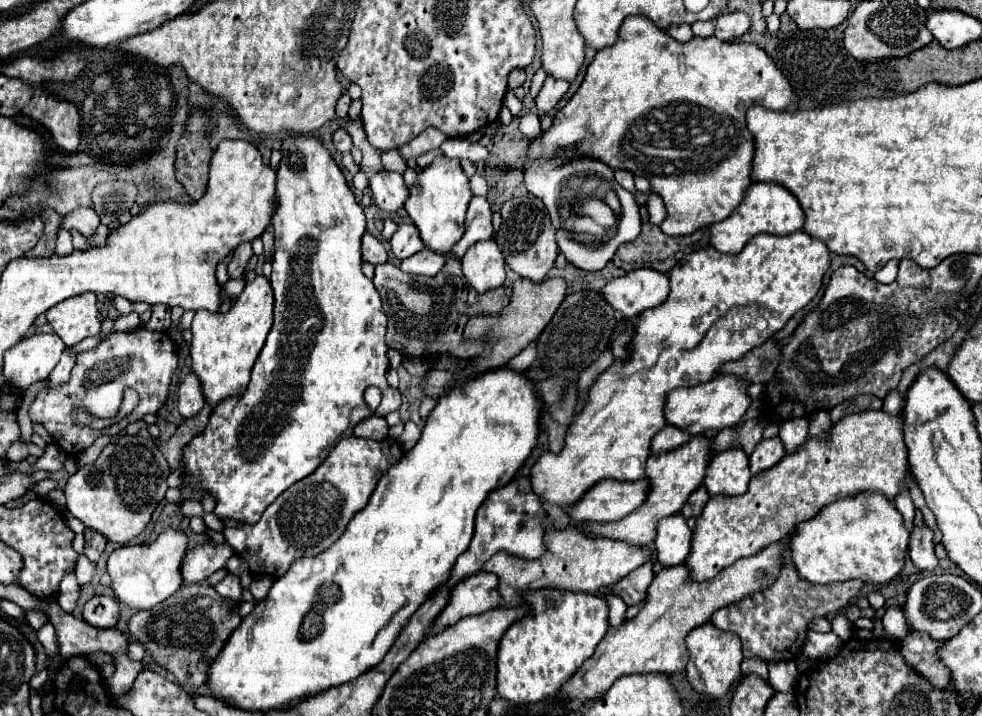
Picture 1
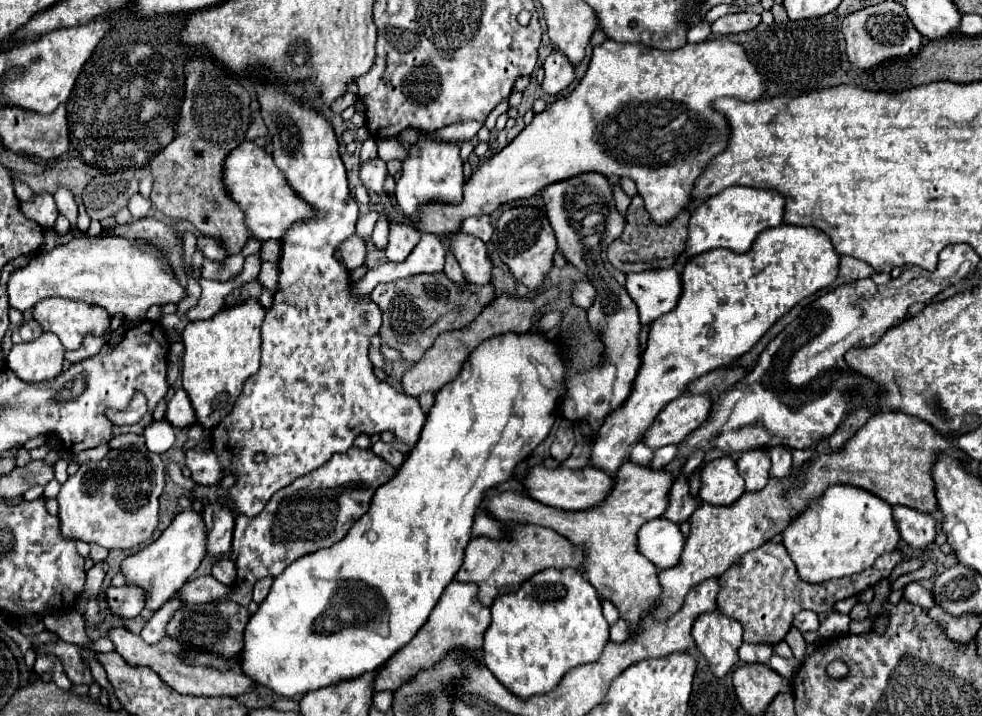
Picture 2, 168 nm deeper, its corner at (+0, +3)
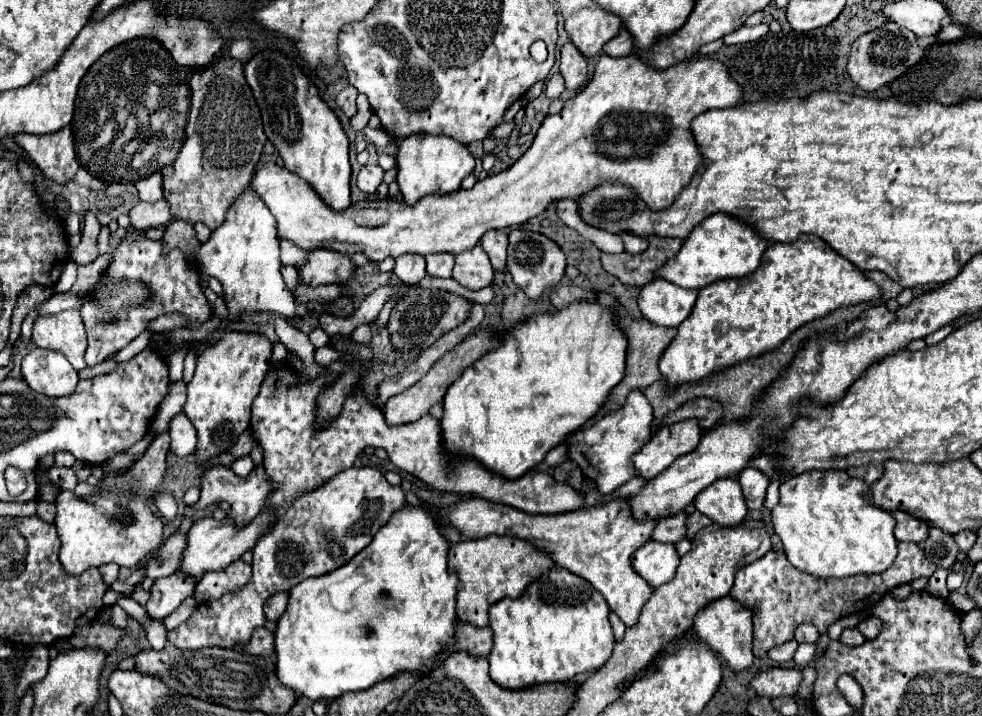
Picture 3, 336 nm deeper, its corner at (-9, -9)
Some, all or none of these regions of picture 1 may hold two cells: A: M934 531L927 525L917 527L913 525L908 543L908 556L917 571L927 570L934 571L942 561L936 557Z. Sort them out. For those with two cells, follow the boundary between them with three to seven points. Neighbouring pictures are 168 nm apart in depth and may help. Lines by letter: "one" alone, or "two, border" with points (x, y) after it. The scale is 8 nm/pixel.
A: one

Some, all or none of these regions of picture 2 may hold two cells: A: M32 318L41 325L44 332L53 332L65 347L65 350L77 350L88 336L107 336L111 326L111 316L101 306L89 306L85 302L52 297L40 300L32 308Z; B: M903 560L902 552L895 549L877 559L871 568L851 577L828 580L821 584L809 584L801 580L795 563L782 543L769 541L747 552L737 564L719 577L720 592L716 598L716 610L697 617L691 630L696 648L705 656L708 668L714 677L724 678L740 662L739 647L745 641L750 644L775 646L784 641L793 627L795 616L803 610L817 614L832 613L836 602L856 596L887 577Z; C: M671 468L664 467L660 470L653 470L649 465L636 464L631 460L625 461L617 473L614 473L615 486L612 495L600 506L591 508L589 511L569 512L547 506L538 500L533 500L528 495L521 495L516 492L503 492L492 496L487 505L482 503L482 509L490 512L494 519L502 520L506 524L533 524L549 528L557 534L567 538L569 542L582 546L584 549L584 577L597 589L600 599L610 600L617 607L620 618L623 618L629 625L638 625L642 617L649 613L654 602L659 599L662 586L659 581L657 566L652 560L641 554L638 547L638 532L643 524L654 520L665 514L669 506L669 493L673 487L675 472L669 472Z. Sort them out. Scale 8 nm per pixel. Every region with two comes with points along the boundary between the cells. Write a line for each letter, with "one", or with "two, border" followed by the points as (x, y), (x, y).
A: one
B: two, border (716, 610), (732, 617), (740, 625), (742, 628), (741, 638), (743, 640)
C: one

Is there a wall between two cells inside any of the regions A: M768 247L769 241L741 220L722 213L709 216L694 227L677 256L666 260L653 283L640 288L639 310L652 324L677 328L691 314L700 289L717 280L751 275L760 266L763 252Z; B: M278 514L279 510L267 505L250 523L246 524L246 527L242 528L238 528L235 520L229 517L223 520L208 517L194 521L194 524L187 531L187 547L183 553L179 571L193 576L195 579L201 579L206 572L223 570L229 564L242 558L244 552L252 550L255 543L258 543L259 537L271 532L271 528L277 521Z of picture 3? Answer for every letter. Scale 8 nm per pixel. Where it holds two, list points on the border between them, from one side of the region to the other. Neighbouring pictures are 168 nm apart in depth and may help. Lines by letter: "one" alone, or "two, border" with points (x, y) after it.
A: two, border (656, 278), (667, 279), (681, 287), (698, 290)
B: one

